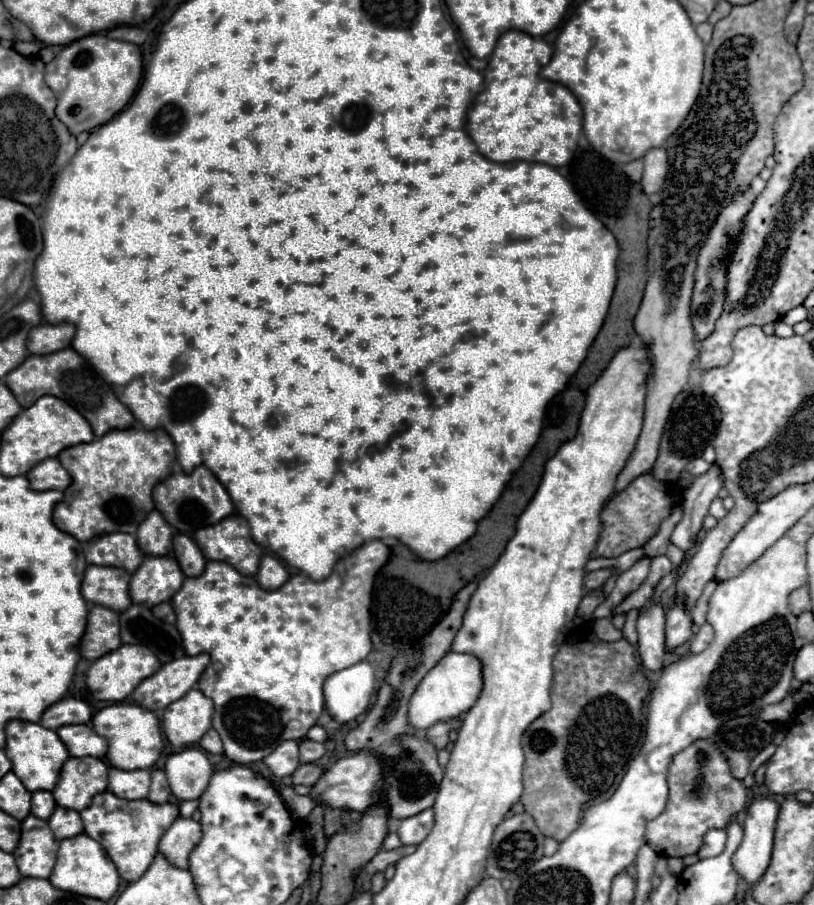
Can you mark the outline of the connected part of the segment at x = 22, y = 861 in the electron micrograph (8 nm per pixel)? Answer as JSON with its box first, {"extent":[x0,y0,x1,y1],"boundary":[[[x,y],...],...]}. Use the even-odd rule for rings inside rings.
{"extent":[14,814,60,878],"boundary":[[[32,814],[22,820],[22,838],[14,850],[20,874],[32,878],[48,878],[56,862],[58,844],[60,842],[54,838],[46,820],[40,820]]]}

